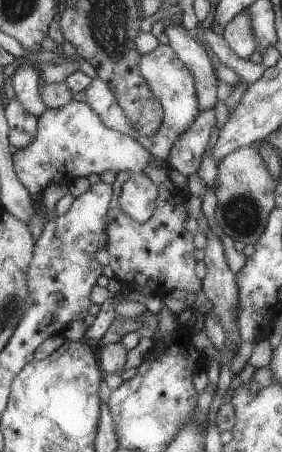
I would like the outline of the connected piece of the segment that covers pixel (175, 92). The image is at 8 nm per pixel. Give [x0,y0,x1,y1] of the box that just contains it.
[123,44,201,162]

